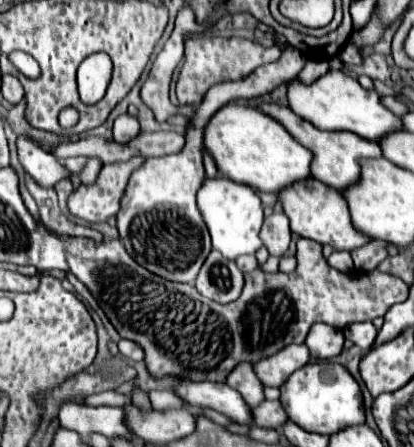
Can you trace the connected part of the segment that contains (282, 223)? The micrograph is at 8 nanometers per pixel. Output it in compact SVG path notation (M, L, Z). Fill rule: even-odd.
M277 211L271 217L267 217L263 223L263 229L261 229L261 239L263 239L263 245L267 247L269 255L283 257L283 253L289 249L289 239L291 239L287 215Z

